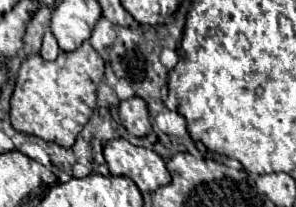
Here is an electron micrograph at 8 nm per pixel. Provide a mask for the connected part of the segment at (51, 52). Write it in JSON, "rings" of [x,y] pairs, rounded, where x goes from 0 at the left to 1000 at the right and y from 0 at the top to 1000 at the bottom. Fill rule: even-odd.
{"rings":[[[155,145],[149,164],[149,203],[142,203],[142,242],[135,242],[142,280],[155,290],[189,290],[189,271],[203,261],[203,232],[196,232],[196,203],[182,184],[182,164],[169,145]]]}

